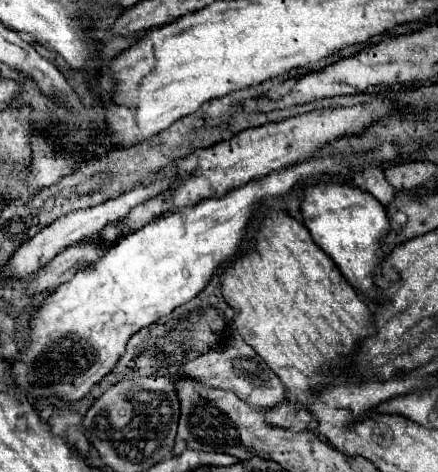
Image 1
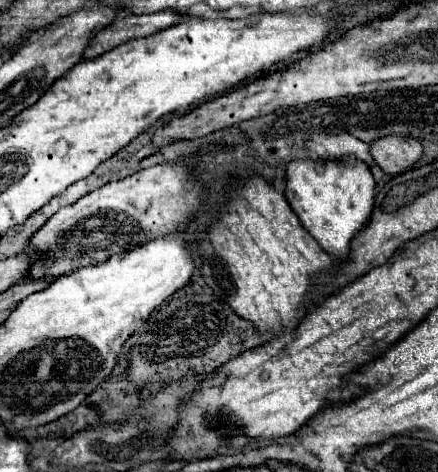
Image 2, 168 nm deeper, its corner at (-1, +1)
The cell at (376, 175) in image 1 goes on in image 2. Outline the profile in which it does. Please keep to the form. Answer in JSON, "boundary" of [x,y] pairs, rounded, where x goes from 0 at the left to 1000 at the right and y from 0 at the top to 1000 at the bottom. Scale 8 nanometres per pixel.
{"boundary":[[[737,284],[737,288],[710,288],[710,297],[696,301],[696,309],[710,318],[715,331],[728,335],[779,335],[788,326],[806,326],[820,339],[838,343],[842,352],[856,352],[842,309],[833,301],[820,301],[801,284]]]}

